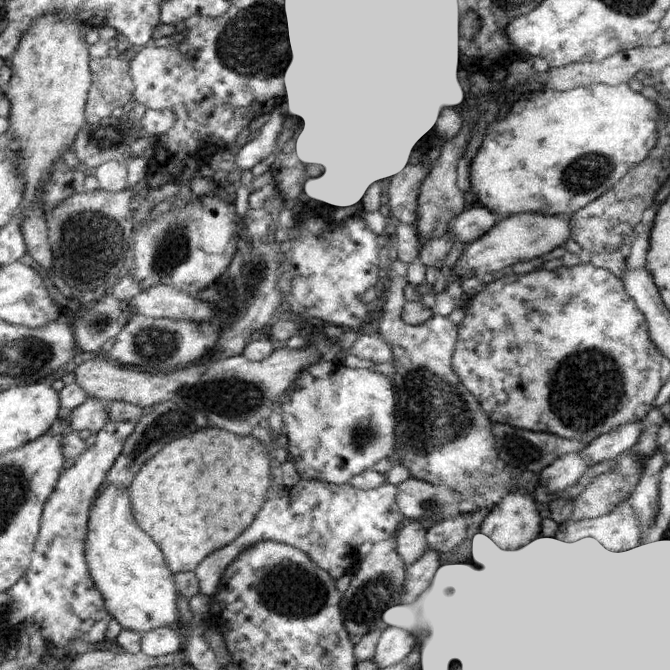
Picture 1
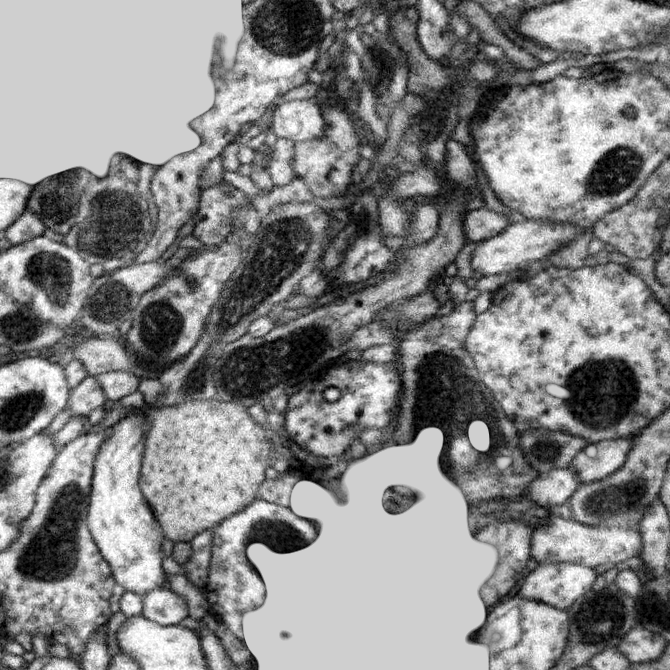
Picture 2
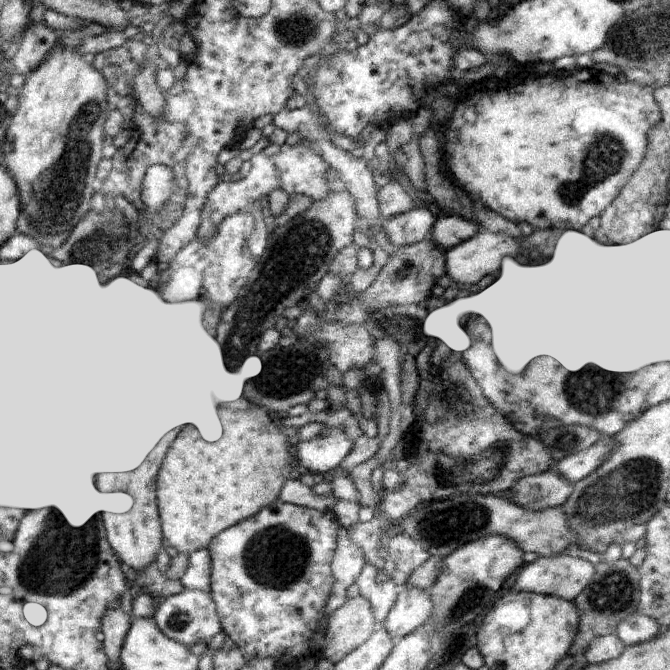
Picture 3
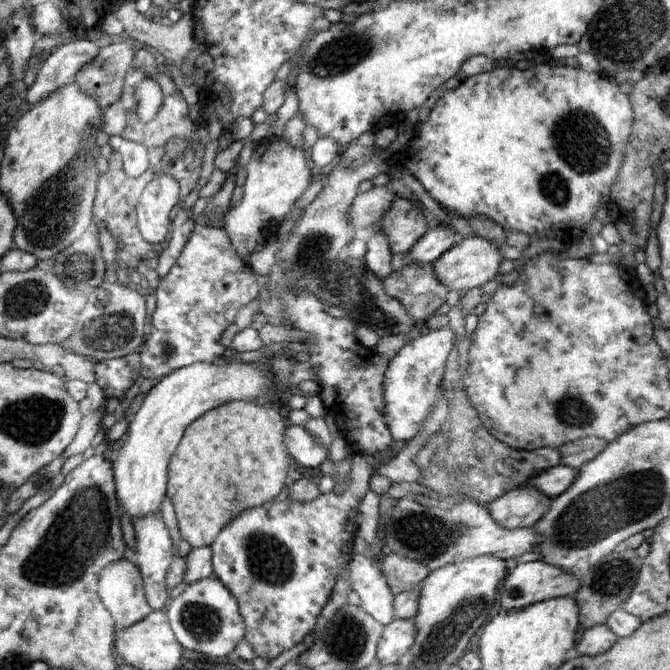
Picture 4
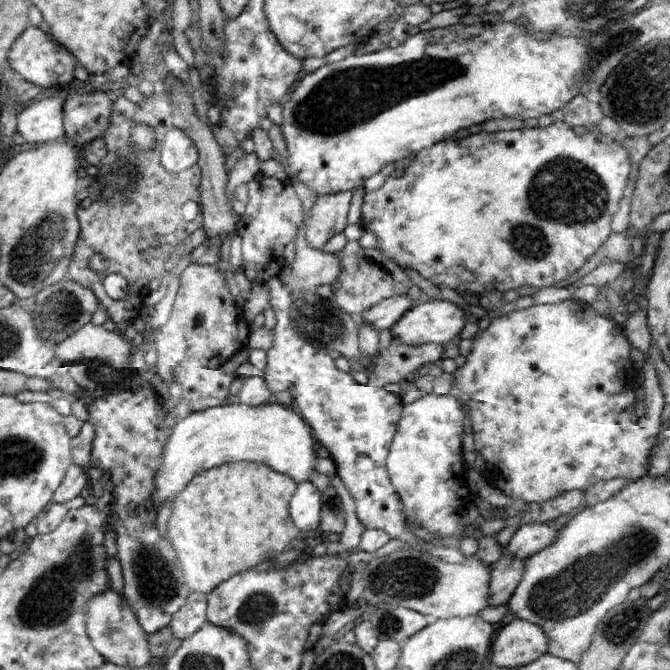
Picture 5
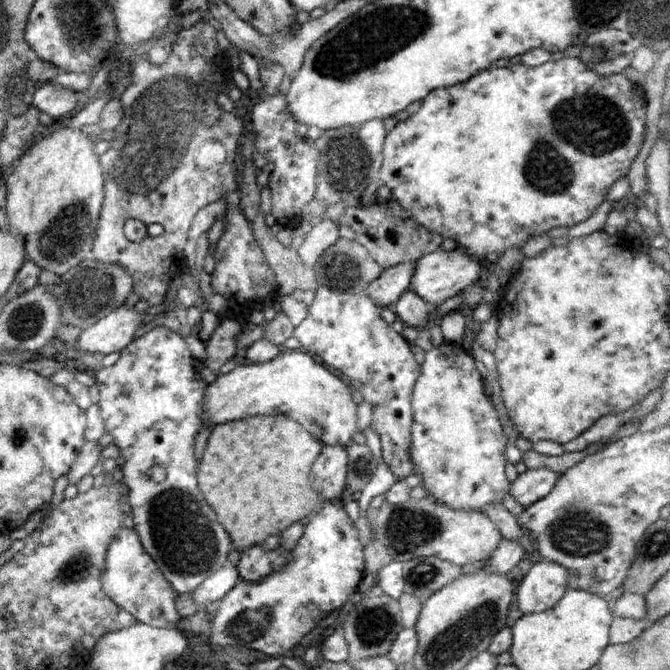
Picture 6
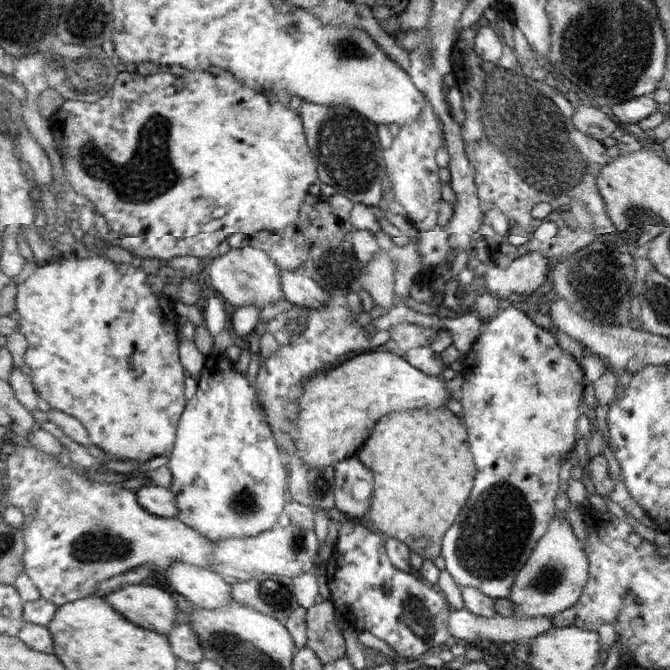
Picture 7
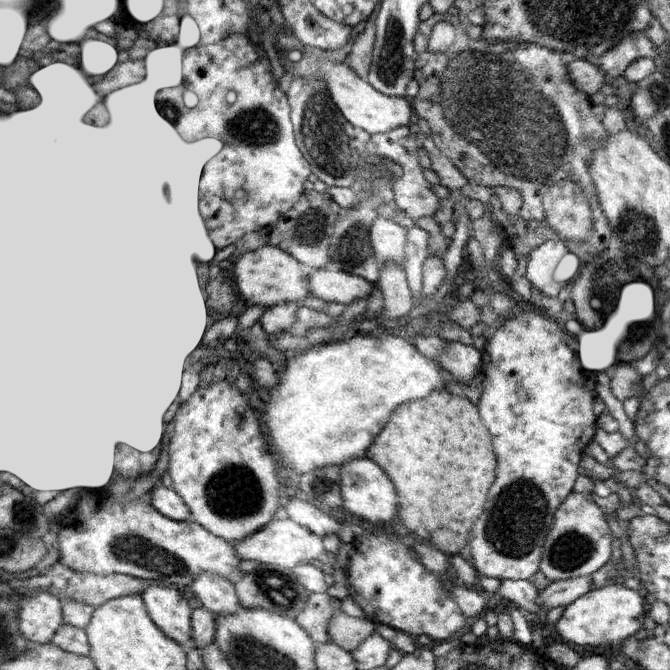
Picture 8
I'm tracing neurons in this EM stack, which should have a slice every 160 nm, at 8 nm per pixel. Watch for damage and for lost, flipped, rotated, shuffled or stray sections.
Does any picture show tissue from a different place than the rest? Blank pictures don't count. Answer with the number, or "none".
none

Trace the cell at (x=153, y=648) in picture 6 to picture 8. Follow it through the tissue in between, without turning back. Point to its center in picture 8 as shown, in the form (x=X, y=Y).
(x=610, y=614)

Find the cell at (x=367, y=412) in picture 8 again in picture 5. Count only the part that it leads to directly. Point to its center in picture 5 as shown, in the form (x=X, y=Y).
(x=277, y=436)

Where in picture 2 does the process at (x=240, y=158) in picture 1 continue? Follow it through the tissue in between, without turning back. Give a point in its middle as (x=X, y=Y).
(x=302, y=120)

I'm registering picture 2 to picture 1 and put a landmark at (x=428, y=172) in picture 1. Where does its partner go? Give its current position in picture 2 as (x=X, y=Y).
(x=455, y=160)

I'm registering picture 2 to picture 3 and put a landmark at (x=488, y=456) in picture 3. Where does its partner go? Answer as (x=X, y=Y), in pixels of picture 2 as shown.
(x=482, y=458)

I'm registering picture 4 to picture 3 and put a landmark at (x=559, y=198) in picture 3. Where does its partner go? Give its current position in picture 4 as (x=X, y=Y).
(x=555, y=198)

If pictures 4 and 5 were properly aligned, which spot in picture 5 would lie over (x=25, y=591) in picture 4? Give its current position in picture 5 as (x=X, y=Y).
(x=15, y=634)

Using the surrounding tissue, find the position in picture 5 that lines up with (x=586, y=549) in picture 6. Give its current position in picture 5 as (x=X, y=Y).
(x=559, y=617)

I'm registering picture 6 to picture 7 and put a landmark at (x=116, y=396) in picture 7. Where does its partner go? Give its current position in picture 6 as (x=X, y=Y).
(x=573, y=388)

